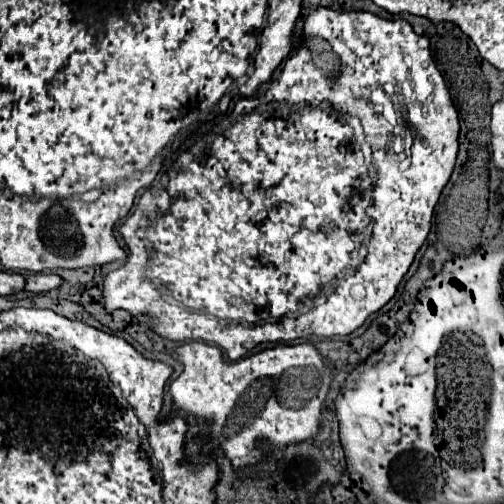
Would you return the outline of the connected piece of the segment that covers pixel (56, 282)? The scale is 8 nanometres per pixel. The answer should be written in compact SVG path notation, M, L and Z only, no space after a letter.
M29 274L25 290L41 294L41 292L51 292L59 288L61 284L63 284L63 278L57 274Z

